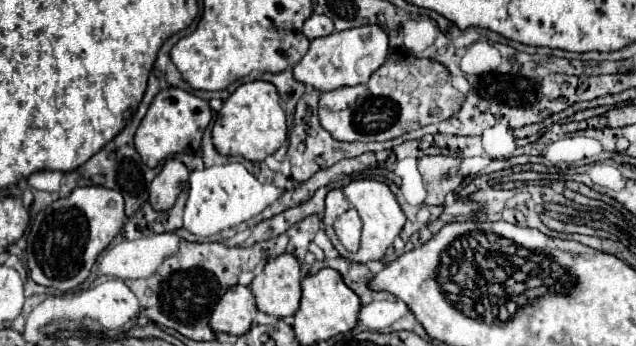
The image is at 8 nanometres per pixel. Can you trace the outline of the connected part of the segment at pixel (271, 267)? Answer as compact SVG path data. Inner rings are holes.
M282 253L270 259L250 285L260 311L288 317L300 305L300 263L296 255Z

